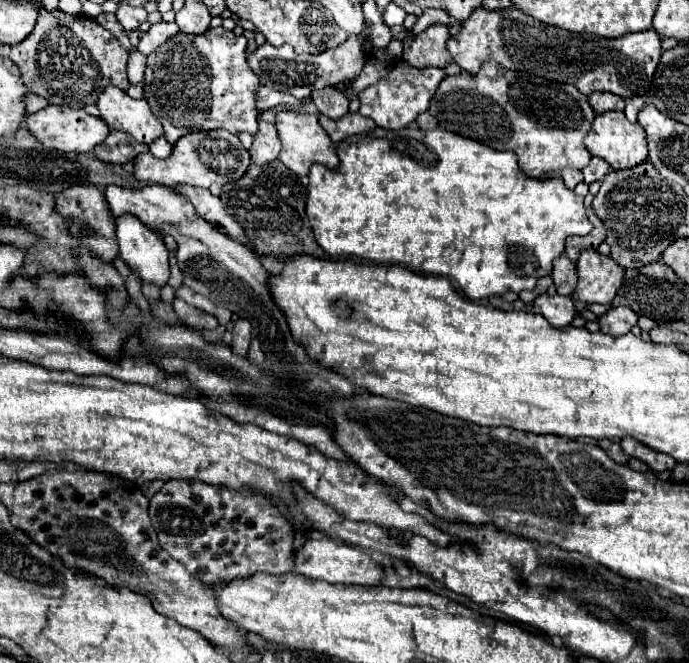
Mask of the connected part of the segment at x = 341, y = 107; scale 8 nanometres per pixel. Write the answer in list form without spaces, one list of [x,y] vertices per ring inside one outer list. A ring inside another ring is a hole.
[[[323,88],[323,90],[315,90],[311,94],[319,114],[327,116],[327,118],[333,118],[333,120],[339,120],[341,116],[347,114],[347,108],[349,108],[349,100],[343,92],[339,92],[337,88]]]

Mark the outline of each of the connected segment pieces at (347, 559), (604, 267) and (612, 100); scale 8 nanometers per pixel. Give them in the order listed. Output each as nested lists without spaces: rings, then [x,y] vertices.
[[[323,536],[321,540],[309,540],[305,542],[305,546],[301,550],[297,550],[297,558],[295,558],[295,570],[315,578],[315,580],[325,580],[331,584],[361,584],[361,586],[377,586],[383,582],[385,572],[383,568],[373,562],[367,554],[363,554],[357,548],[339,544],[327,536]]]
[[[585,250],[577,262],[579,282],[575,296],[585,304],[611,304],[625,270],[613,262],[611,256],[603,256],[593,250]]]
[[[591,94],[589,102],[591,102],[591,106],[593,106],[593,110],[597,114],[603,114],[603,112],[609,112],[609,110],[623,110],[625,108],[623,98],[617,98],[613,94]]]

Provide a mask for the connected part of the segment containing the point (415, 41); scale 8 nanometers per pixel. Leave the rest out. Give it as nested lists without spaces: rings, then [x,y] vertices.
[[[433,24],[427,30],[419,34],[409,34],[403,44],[403,60],[409,62],[415,68],[445,68],[453,62],[449,50],[447,50],[447,40],[451,38],[449,28],[443,24]]]

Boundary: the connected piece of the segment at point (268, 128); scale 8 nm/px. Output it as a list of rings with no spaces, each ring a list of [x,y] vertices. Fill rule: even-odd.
[[[259,120],[259,130],[253,138],[253,146],[251,146],[251,160],[257,166],[265,166],[269,162],[273,162],[279,152],[281,152],[281,140],[277,136],[277,128],[271,122]]]

